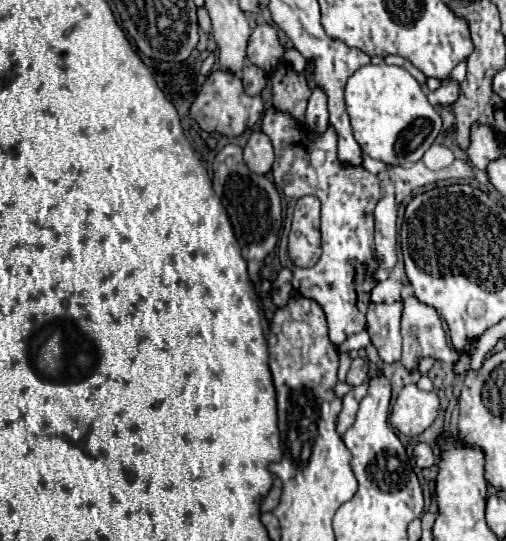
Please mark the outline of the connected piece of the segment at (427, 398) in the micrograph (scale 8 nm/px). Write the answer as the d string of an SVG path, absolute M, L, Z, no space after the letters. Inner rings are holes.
M410 384L404 386L396 398L390 414L390 424L406 436L418 436L434 422L438 408L440 402L434 392L424 392L416 384Z

